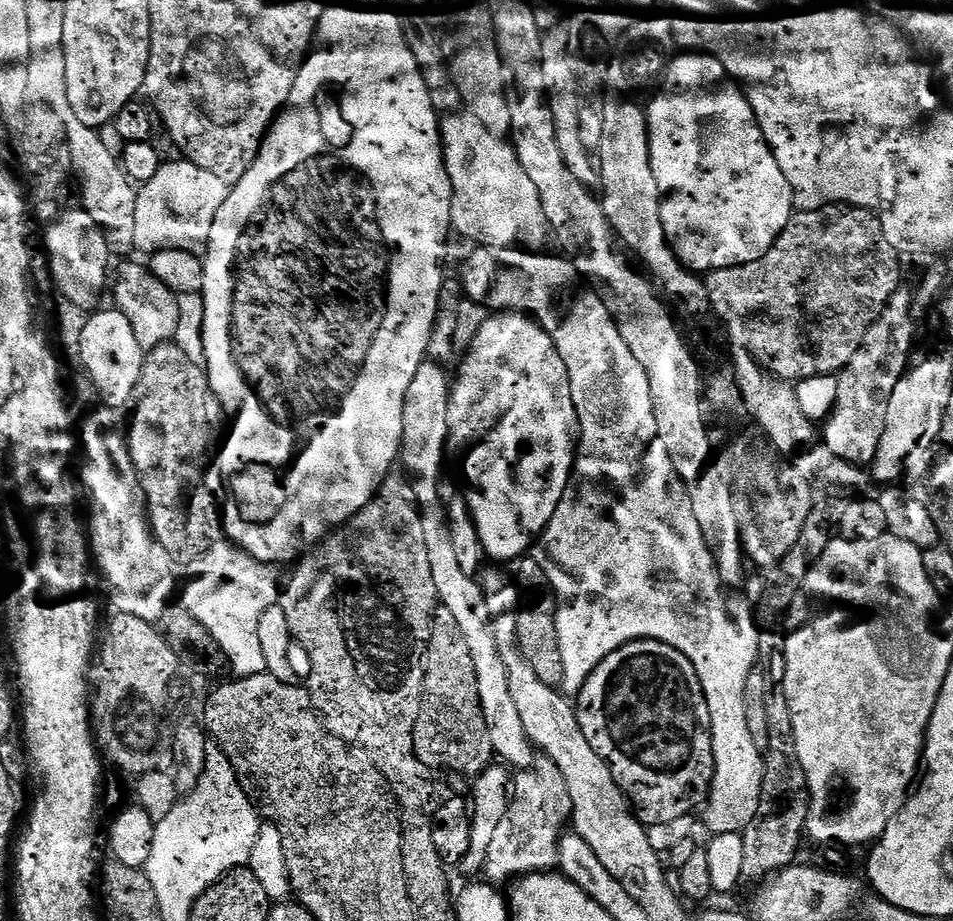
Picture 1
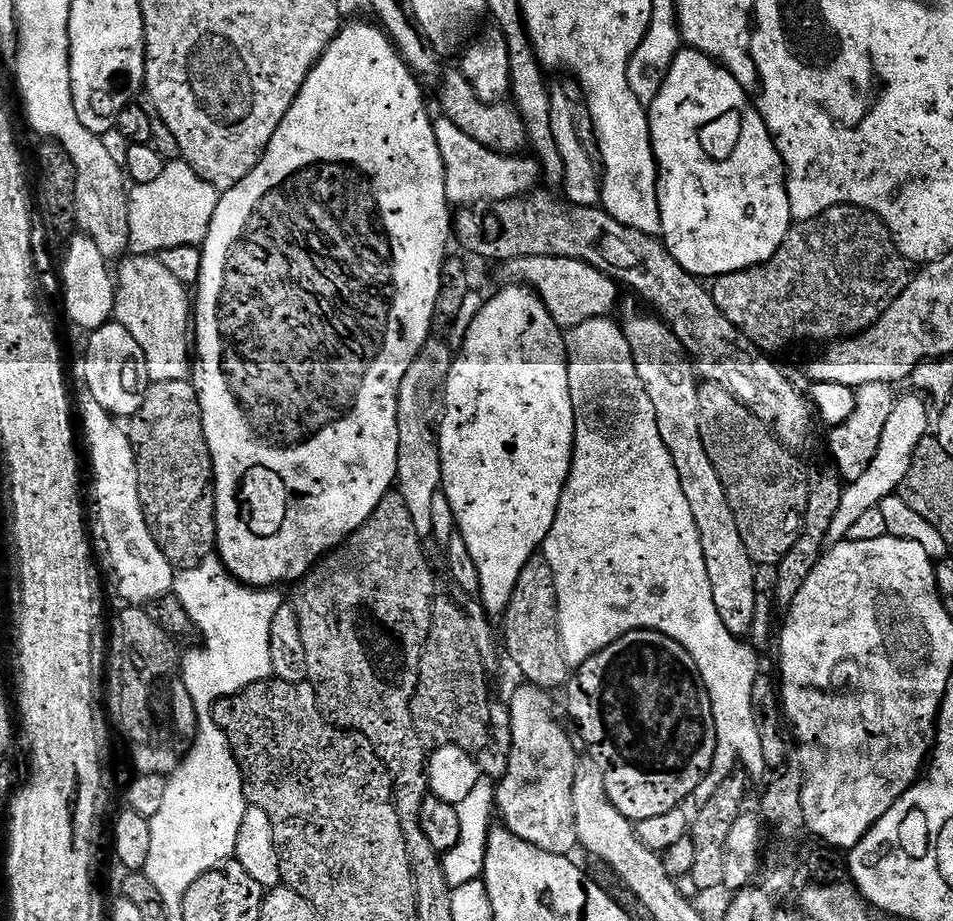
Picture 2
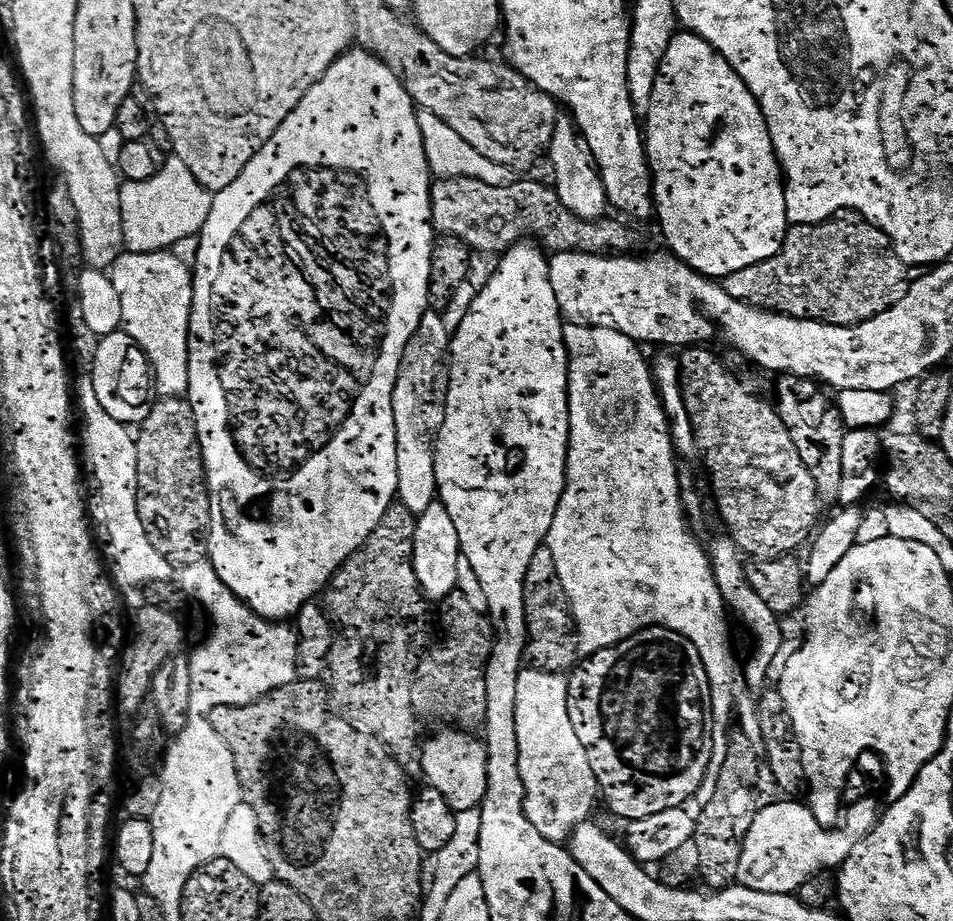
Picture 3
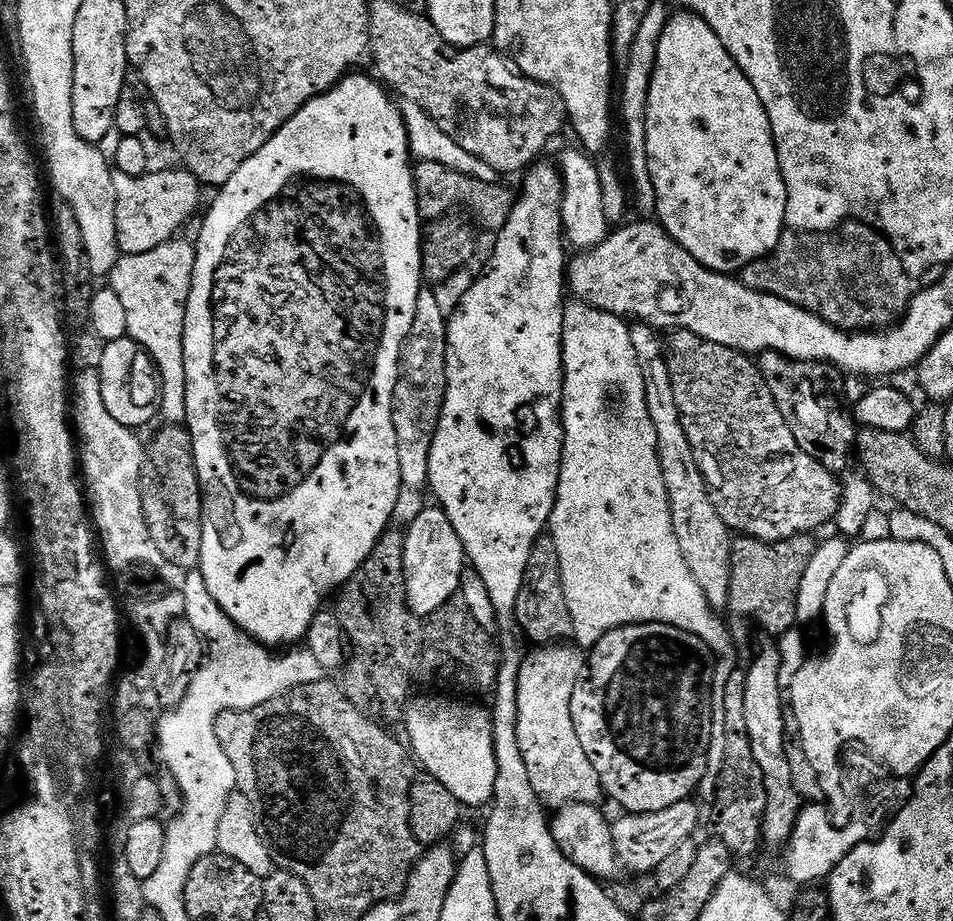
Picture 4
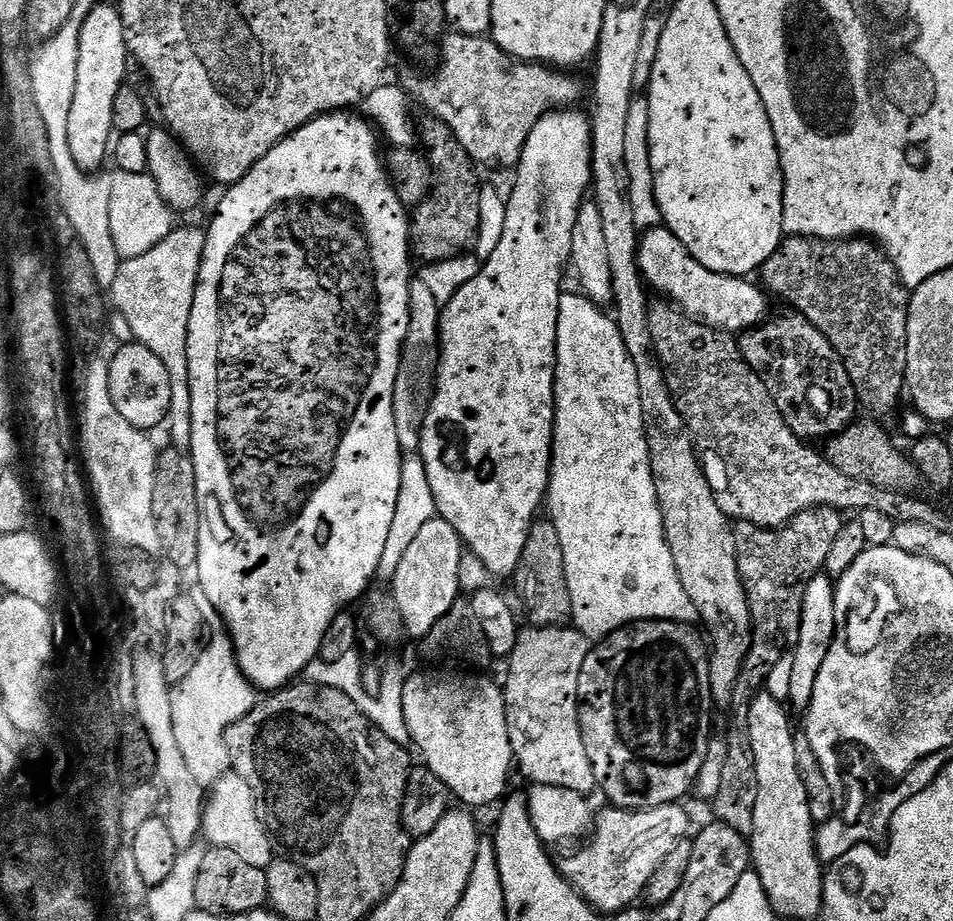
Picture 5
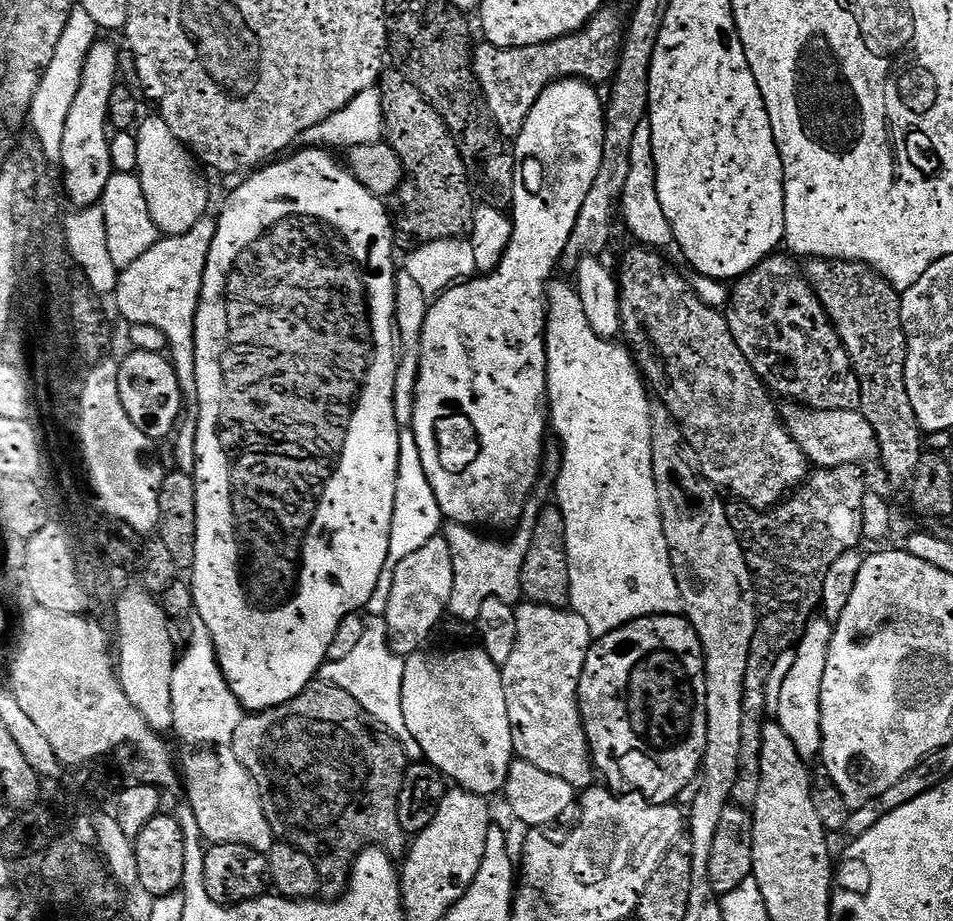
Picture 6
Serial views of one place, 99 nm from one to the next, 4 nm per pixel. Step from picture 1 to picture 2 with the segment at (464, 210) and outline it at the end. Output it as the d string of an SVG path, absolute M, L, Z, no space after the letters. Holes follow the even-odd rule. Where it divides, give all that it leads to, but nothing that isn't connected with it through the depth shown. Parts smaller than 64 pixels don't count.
M443 118L433 123L432 129L444 163L449 205L471 206L493 200L509 200L515 196L523 196L537 187L542 173L535 159L523 160L523 155L505 154L495 148L487 148L485 144L479 144L470 134L454 126L454 122Z

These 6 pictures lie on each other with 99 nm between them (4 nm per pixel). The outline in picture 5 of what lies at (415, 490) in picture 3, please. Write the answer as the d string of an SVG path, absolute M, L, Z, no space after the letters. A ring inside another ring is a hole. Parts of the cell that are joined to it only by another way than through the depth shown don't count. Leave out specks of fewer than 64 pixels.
M413 279L410 286L410 322L408 337L400 358L400 369L394 386L394 430L398 430L400 451L416 454L420 451L420 439L426 422L426 414L436 393L436 366L440 362L440 314L442 305L436 299L426 282Z

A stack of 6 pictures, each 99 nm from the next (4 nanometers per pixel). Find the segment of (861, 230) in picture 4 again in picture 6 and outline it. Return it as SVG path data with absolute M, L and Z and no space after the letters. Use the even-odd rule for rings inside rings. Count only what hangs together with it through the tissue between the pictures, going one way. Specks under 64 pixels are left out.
M809 259L806 264L806 279L816 292L817 298L822 302L822 306L828 311L828 316L832 320L832 325L836 327L836 333L843 344L846 354L852 363L854 374L858 378L858 386L860 387L860 403L858 411L866 418L866 422L870 422L870 426L874 426L874 434L876 440L880 444L879 463L884 463L884 472L892 480L911 481L912 475L918 470L918 462L923 458L926 445L924 445L925 437L922 435L922 429L918 418L914 414L914 406L910 406L910 394L906 394L906 354L908 353L908 343L906 342L906 334L902 326L902 314L900 313L900 297L901 293L890 283L880 272L876 272L869 264L859 264L853 260L818 260Z

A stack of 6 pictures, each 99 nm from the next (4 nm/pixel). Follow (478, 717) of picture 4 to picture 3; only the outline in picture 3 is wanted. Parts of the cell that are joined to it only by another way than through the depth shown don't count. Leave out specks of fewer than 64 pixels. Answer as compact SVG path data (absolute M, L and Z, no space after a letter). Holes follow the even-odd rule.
M440 730L437 736L423 741L418 761L424 767L427 787L442 792L442 797L457 813L479 809L488 789L486 762L488 752L475 735L459 730Z

